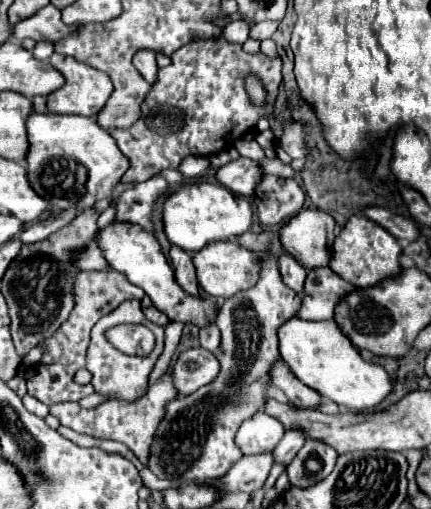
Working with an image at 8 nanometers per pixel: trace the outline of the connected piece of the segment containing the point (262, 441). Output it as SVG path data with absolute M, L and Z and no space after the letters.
M261 412L241 424L235 440L245 456L253 456L253 454L273 452L273 448L279 444L283 434L285 434L285 428L281 426L281 422Z

